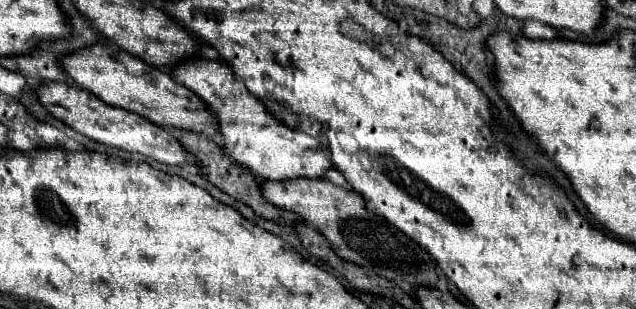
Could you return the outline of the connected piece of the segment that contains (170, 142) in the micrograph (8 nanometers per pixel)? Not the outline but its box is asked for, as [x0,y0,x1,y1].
[38,81,198,165]

